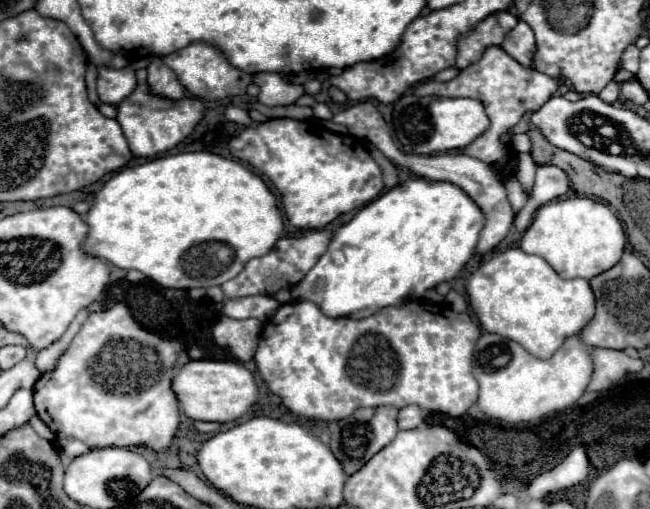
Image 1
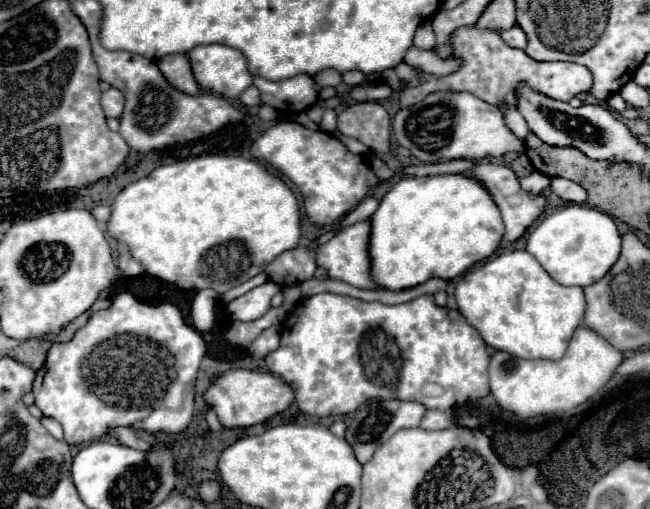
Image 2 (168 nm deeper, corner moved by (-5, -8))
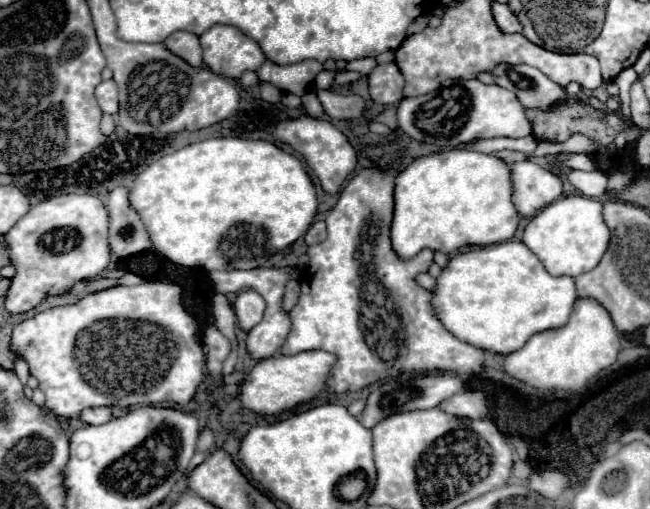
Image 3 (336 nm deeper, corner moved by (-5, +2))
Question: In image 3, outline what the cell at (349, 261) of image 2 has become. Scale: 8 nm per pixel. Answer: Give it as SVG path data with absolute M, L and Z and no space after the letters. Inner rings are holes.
M363 169L359 171L339 193L337 205L329 211L327 223L327 239L311 245L307 255L311 257L309 267L301 275L301 295L297 305L291 309L291 331L279 349L283 355L295 355L301 351L315 351L325 349L337 357L333 363L325 389L331 393L347 393L359 391L375 381L397 377L399 373L425 373L425 371L441 371L441 373L455 373L455 375L479 375L483 371L485 351L457 339L449 333L443 323L439 321L435 307L433 307L433 293L419 287L415 277L419 273L427 273L433 263L433 251L423 249L411 261L401 261L389 241L389 225L393 219L393 171L377 171L377 169ZM361 279L375 279L377 293L371 297L373 291L365 291Z

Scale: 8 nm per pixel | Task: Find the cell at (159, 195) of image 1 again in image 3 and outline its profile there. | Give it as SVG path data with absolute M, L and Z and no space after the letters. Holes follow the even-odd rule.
M217 137L187 145L161 157L137 175L129 191L129 207L141 215L153 249L181 267L235 271L261 267L269 257L295 243L317 211L315 187L301 161L267 141Z

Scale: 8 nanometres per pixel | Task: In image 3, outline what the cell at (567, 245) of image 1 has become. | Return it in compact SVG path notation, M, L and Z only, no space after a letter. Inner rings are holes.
M569 195L553 201L527 223L523 243L539 257L551 275L577 277L591 271L607 251L611 231L603 221L603 203L599 199Z

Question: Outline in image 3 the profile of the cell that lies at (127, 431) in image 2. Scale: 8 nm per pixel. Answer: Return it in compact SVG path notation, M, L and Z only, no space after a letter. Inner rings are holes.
M95 407L95 409L85 409L81 413L81 421L87 425L103 425L109 423L111 419L115 419L115 415L111 413L109 407Z

